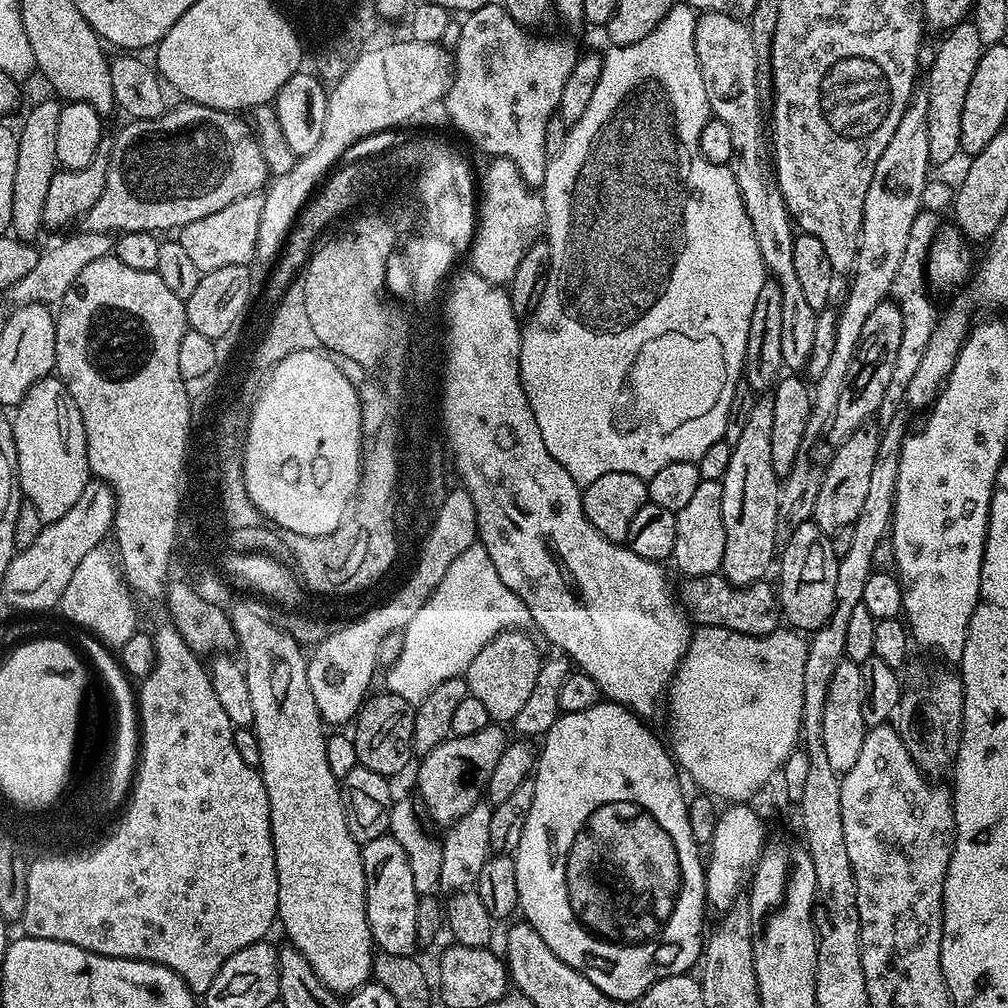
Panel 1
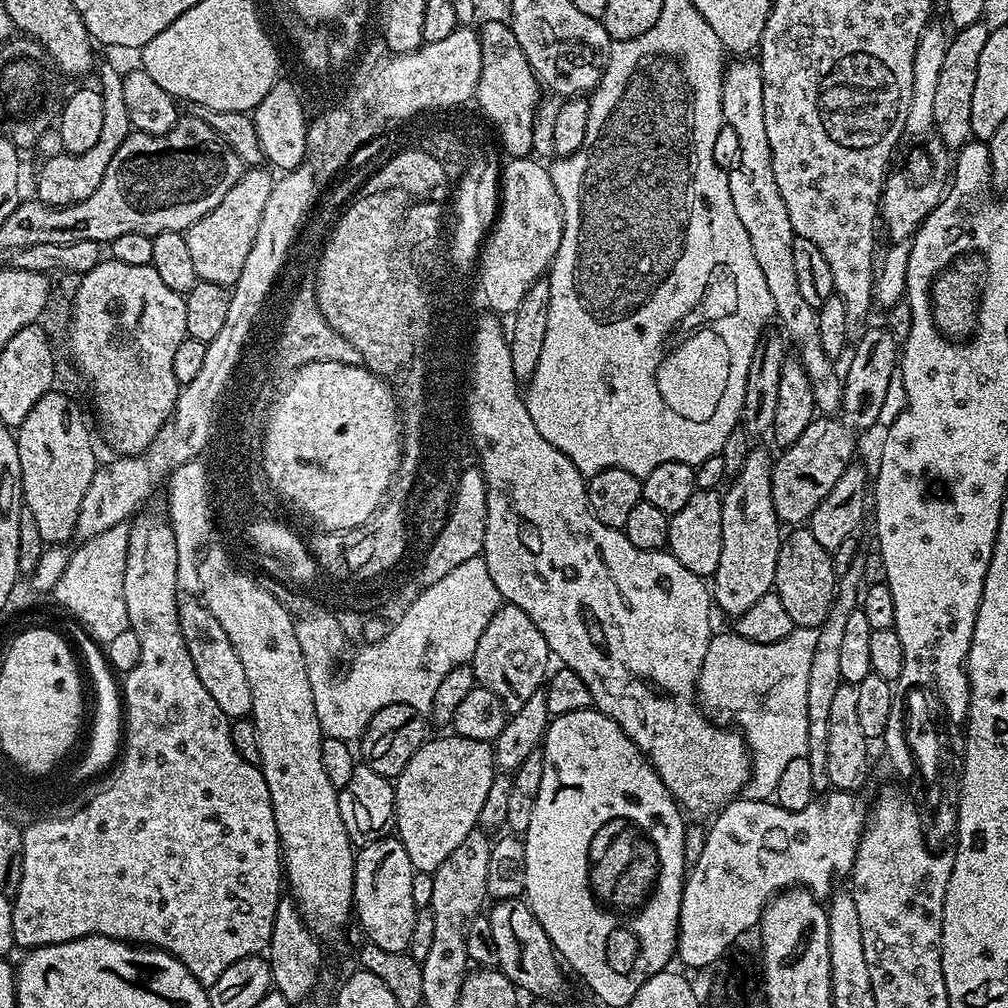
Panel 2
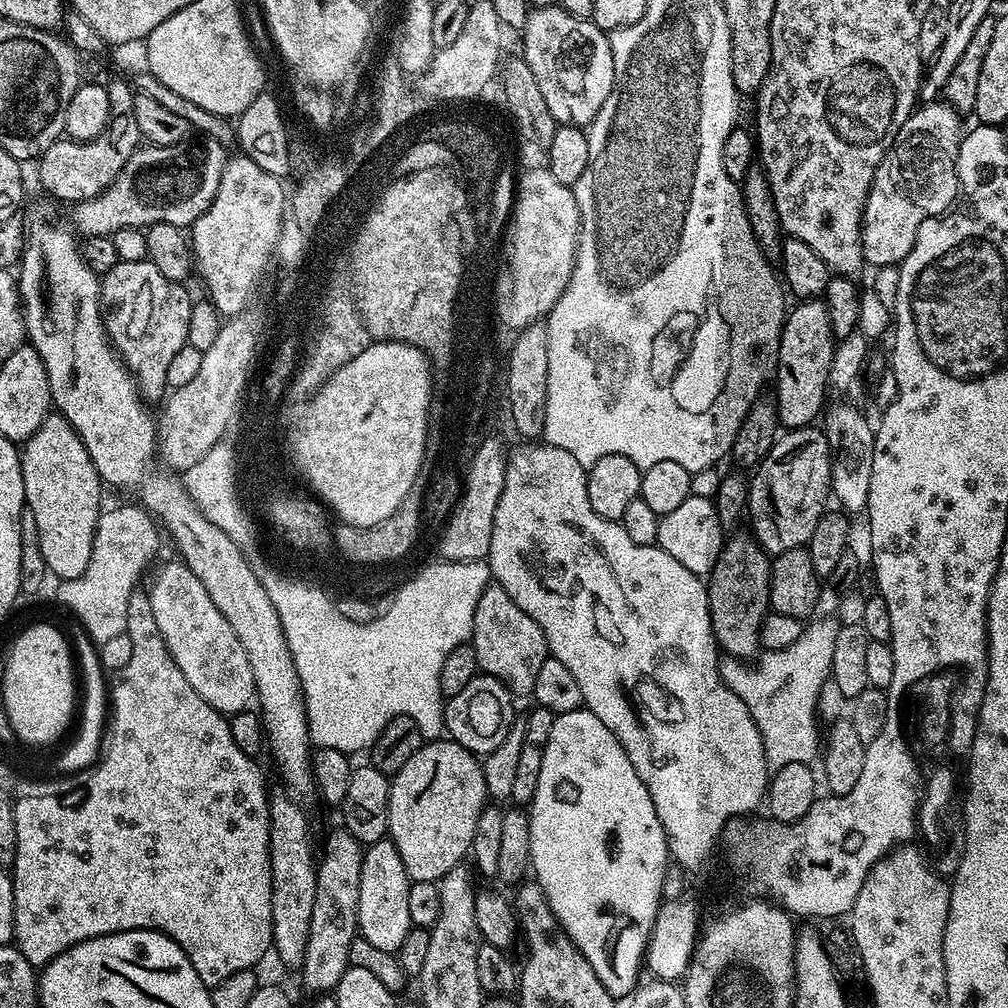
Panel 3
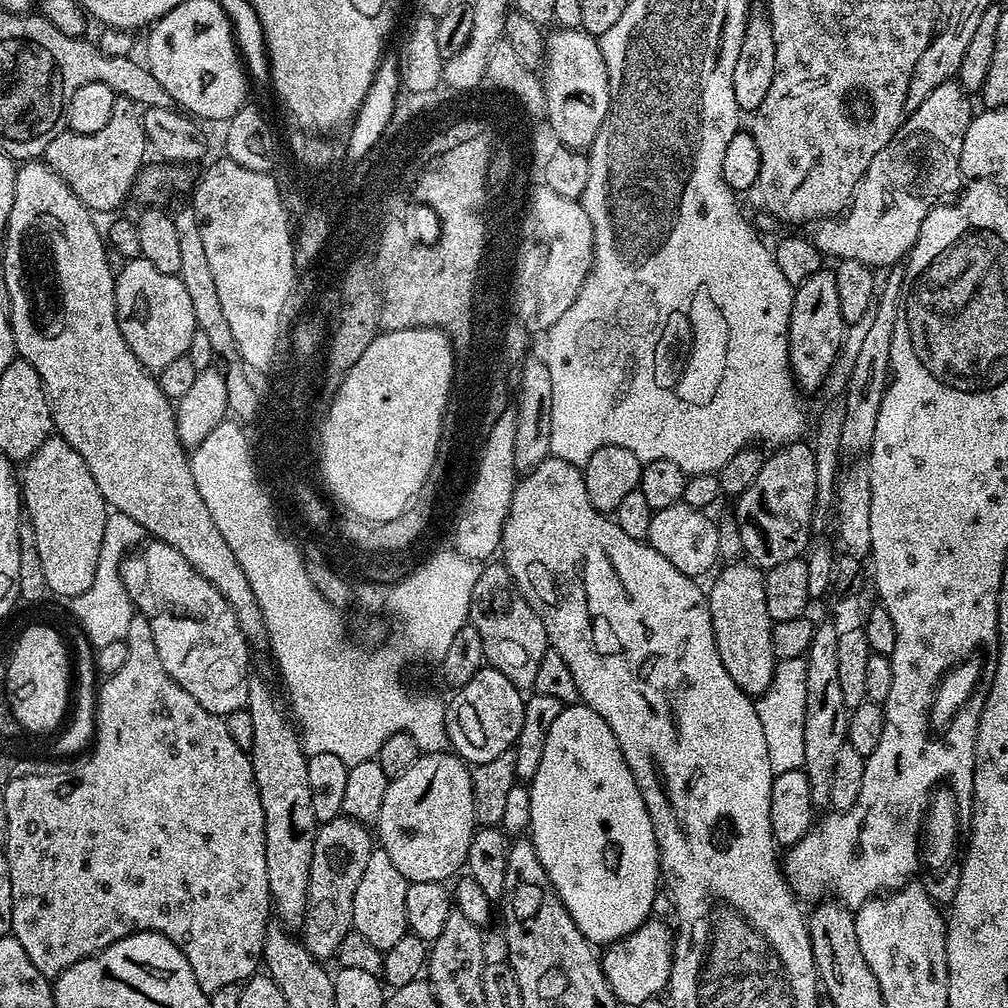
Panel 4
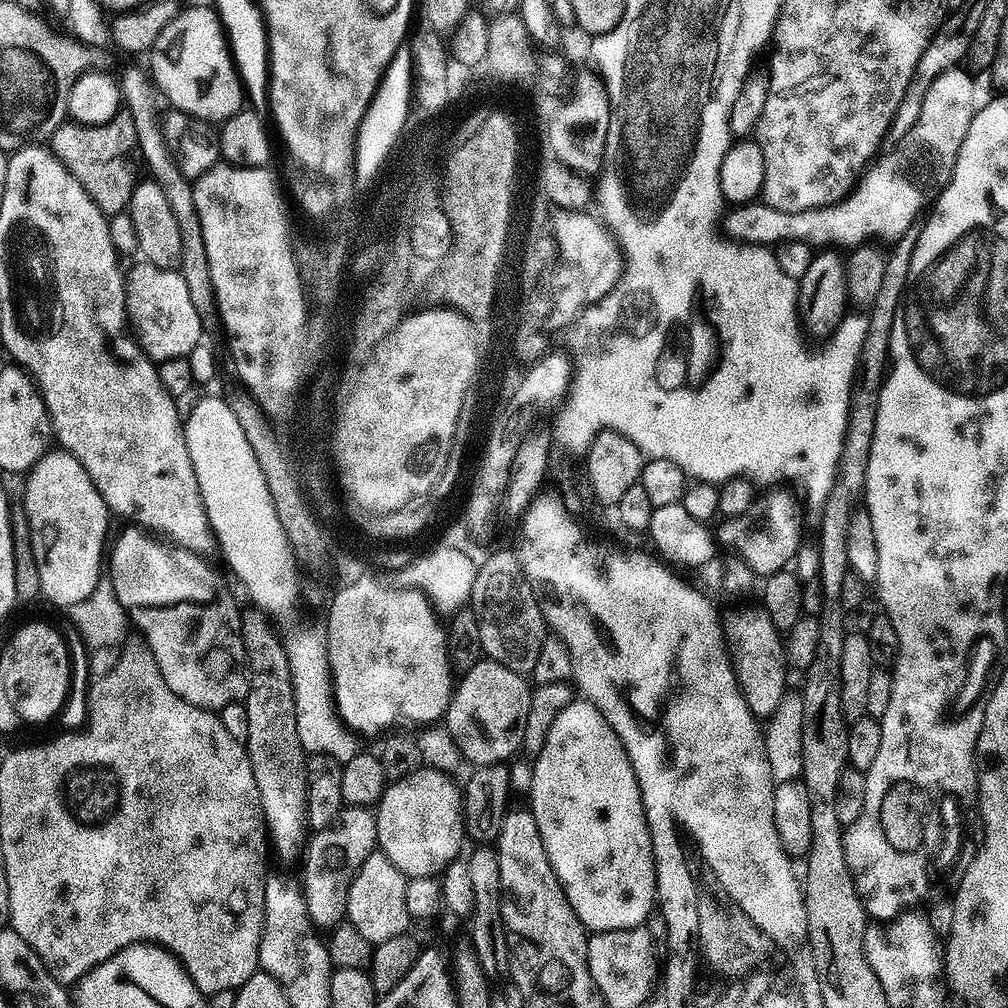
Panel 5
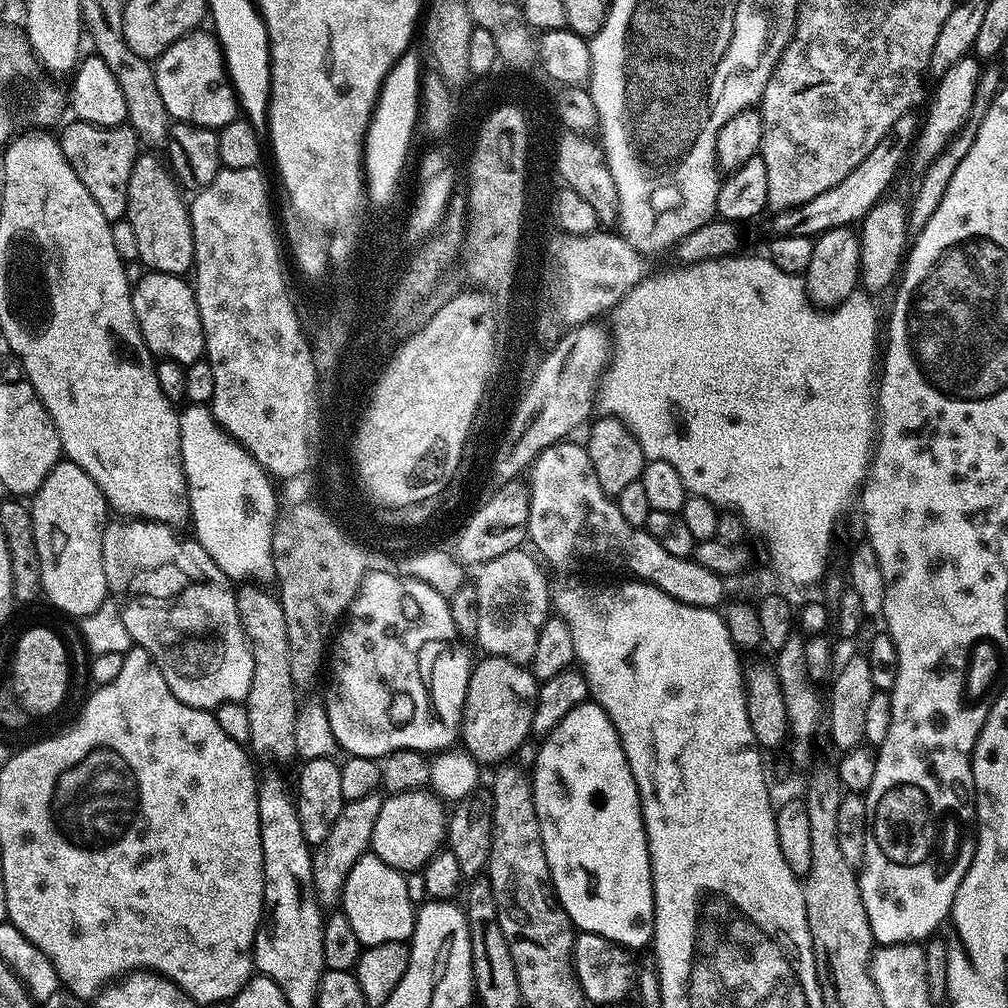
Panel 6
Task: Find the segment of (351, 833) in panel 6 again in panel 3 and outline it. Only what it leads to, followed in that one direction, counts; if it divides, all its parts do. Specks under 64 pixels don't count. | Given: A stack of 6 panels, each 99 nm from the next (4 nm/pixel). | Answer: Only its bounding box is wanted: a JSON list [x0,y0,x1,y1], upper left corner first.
[304,830,364,994]

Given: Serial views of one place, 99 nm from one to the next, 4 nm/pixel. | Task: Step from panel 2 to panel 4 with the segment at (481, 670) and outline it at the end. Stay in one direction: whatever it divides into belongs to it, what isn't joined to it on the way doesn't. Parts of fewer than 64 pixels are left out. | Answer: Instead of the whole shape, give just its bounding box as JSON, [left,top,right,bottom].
[468,562,550,689]

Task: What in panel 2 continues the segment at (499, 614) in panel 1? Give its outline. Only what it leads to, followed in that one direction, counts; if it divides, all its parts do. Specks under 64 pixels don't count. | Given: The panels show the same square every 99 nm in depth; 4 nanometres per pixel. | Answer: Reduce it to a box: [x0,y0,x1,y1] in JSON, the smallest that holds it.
[300,558,502,741]

